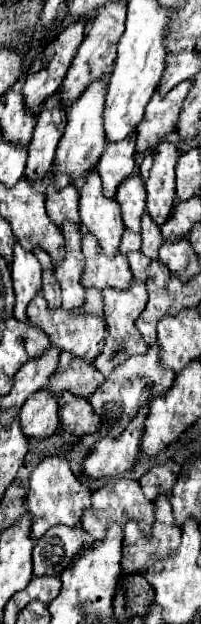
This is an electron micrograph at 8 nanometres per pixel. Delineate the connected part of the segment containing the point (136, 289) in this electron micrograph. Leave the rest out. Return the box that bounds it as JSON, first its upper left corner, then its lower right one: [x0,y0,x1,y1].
[93,282,147,376]

